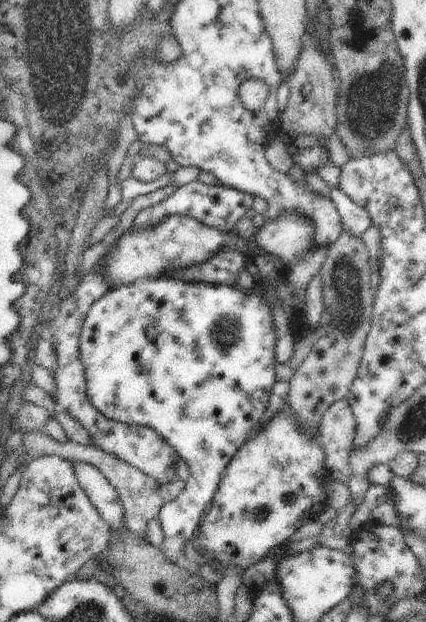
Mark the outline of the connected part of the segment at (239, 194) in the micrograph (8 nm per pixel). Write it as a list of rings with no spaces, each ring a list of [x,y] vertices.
[[[197,180],[178,188],[163,202],[142,210],[134,220],[134,228],[155,227],[162,223],[162,220],[169,219],[171,215],[187,215],[208,227],[225,232],[234,231],[238,222],[241,222],[241,218],[245,217],[245,213],[253,207],[253,201],[254,197],[249,193],[226,186],[207,186]]]

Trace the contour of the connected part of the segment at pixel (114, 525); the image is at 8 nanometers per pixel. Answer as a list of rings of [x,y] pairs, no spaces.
[[[83,461],[74,463],[73,468],[80,487],[99,511],[100,517],[112,528],[112,532],[116,534],[118,531],[126,530],[126,525],[122,522],[125,517],[124,508],[108,479],[97,467]]]

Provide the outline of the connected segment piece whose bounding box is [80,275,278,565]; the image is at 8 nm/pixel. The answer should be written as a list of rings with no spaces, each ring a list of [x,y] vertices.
[[[163,275],[158,279],[139,279],[133,284],[109,289],[100,300],[92,304],[83,322],[80,336],[80,359],[84,364],[87,394],[90,403],[98,408],[107,418],[152,428],[165,442],[175,449],[179,459],[186,461],[190,467],[190,477],[186,488],[172,502],[164,504],[159,513],[159,520],[163,529],[165,540],[160,548],[165,552],[165,558],[172,563],[186,565],[185,545],[198,534],[198,528],[204,517],[204,510],[210,507],[220,482],[223,480],[226,468],[236,455],[236,452],[248,442],[256,425],[270,406],[270,398],[276,379],[276,349],[277,336],[272,316],[272,306],[266,300],[262,288],[256,287],[248,292],[242,291],[236,285],[214,285],[211,283],[194,283],[167,277]]]

